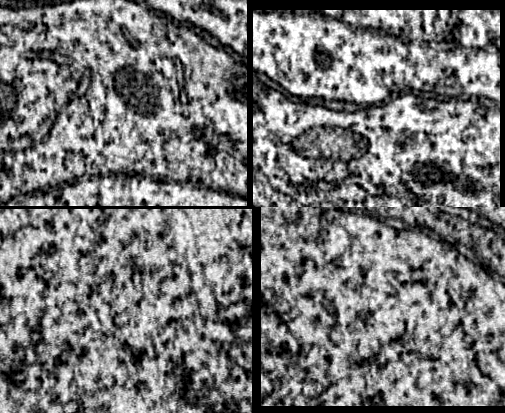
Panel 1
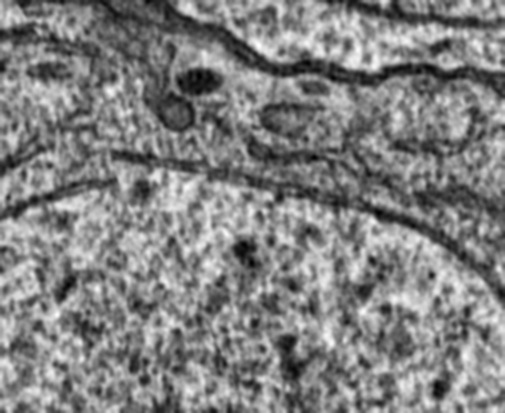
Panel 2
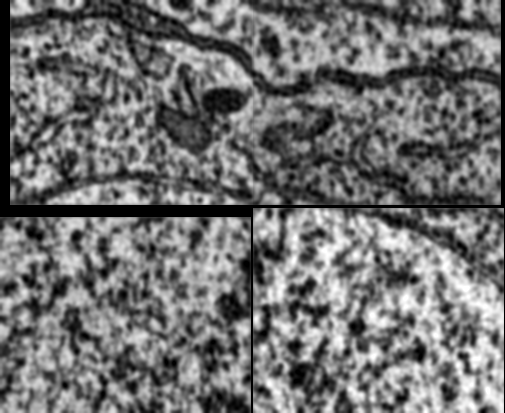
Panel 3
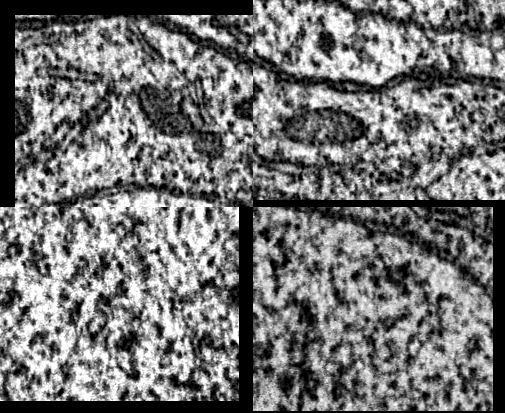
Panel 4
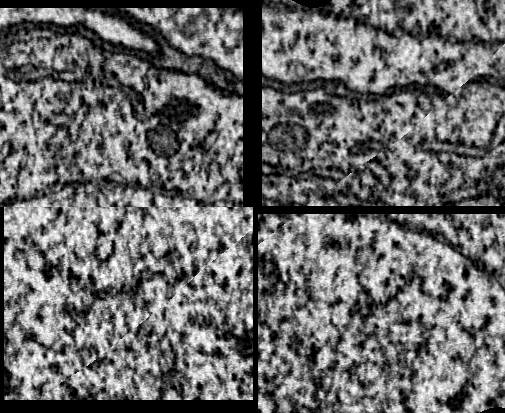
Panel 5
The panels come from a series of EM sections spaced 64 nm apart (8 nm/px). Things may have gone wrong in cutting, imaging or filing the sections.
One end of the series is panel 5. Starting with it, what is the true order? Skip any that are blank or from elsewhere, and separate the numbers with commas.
5, 2, 3, 4, 1

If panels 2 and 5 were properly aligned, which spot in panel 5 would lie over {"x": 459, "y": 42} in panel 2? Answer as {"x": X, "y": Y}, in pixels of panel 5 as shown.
{"x": 466, "y": 61}

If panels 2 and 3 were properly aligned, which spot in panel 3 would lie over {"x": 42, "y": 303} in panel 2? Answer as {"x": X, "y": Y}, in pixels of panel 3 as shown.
{"x": 30, "y": 309}

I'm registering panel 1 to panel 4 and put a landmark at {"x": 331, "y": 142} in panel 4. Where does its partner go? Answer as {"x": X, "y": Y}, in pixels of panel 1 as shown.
{"x": 326, "y": 159}

